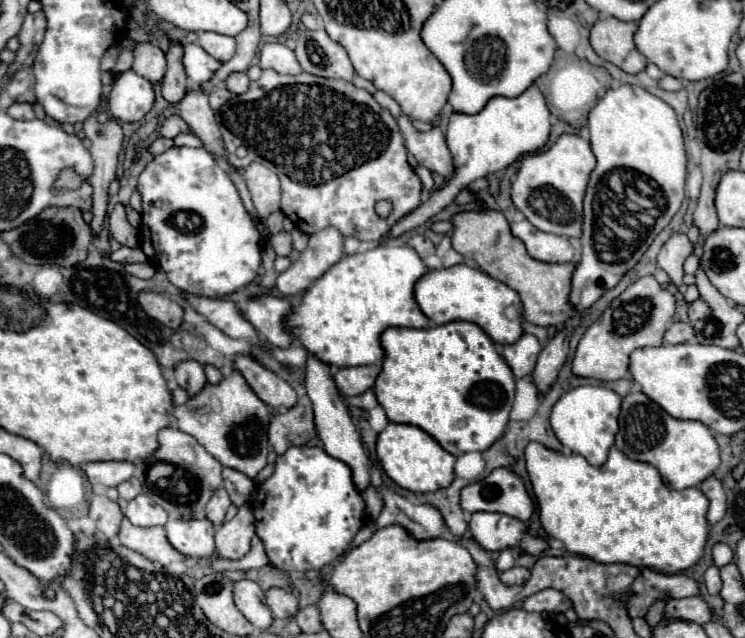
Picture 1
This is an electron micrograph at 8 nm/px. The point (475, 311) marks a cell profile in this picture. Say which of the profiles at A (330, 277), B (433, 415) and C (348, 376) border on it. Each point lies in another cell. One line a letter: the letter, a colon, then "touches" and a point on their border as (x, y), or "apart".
A: touches (415, 298)
B: touches (471, 323)
C: apart

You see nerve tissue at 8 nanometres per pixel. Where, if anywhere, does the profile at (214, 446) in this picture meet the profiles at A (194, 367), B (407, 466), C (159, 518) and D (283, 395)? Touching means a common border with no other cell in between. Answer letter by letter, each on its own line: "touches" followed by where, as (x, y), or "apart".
A: touches (198, 389)
B: apart
C: apart
D: touches (253, 389)

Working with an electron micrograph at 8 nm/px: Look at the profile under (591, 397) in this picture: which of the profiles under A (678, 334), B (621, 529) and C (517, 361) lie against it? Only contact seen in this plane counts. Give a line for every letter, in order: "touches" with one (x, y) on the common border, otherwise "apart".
A: apart
B: touches (588, 461)
C: apart

